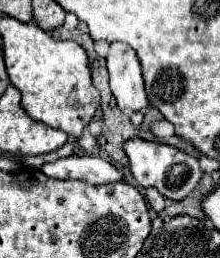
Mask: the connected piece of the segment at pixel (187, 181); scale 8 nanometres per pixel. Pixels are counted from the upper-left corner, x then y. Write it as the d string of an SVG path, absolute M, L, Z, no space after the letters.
M135 137L135 139L129 139L123 145L123 149L129 157L129 169L135 175L137 183L145 189L147 187L159 189L159 193L167 199L173 199L173 201L185 199L195 189L199 179L203 177L199 161L195 157L171 147L171 145L161 145L161 143L155 143L155 141L145 141L145 139Z

